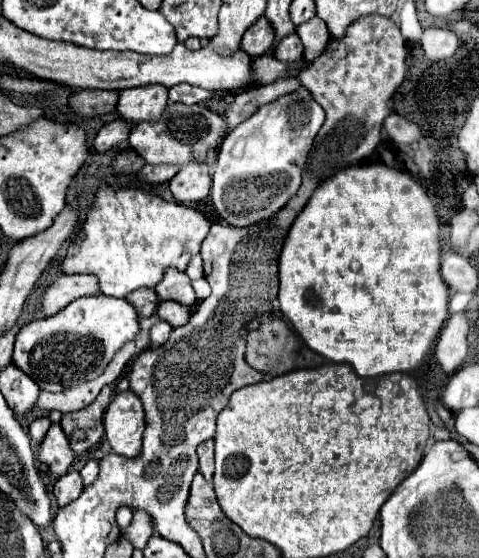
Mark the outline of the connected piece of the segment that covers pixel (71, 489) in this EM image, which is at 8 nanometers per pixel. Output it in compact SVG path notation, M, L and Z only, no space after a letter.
M71 469L63 477L59 477L53 485L53 495L61 507L75 501L81 495L81 491L83 491L83 481L81 481L79 471L75 471L75 469Z

